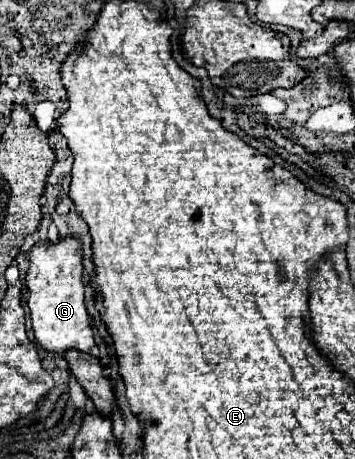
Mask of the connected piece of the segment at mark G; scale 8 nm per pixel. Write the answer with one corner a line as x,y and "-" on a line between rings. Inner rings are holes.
61,238
57,244
51,244
51,242
35,244
29,254
29,270
25,274
25,284
27,284
27,292
29,292
27,304
31,310
35,342
45,352
53,352
53,354
65,354
69,350
91,352
91,348
95,346
95,334
91,328
91,316
87,314
87,306
85,306
83,248
81,248
81,244
75,238

